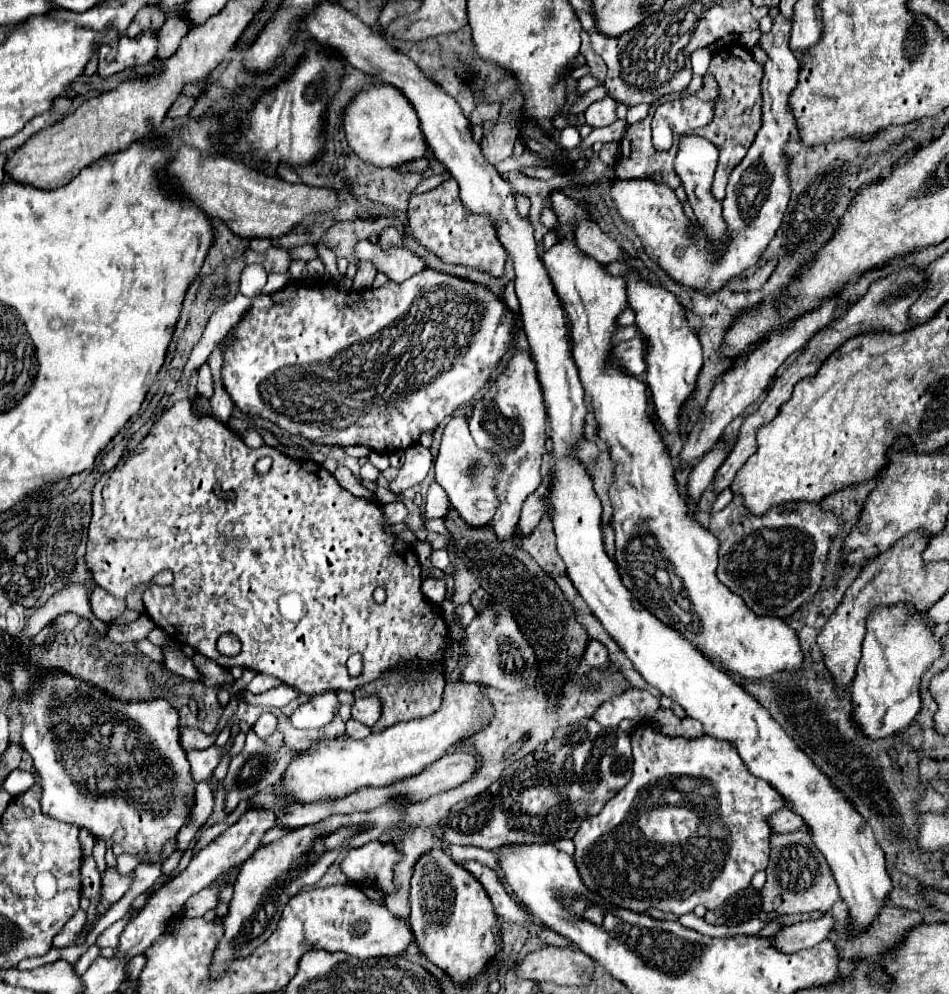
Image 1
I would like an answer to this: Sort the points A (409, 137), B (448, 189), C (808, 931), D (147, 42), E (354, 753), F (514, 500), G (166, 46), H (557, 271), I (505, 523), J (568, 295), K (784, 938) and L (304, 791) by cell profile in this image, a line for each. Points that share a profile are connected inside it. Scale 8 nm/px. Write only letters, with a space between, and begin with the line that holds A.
A
B
C K
D
E L
F I
G
H J

